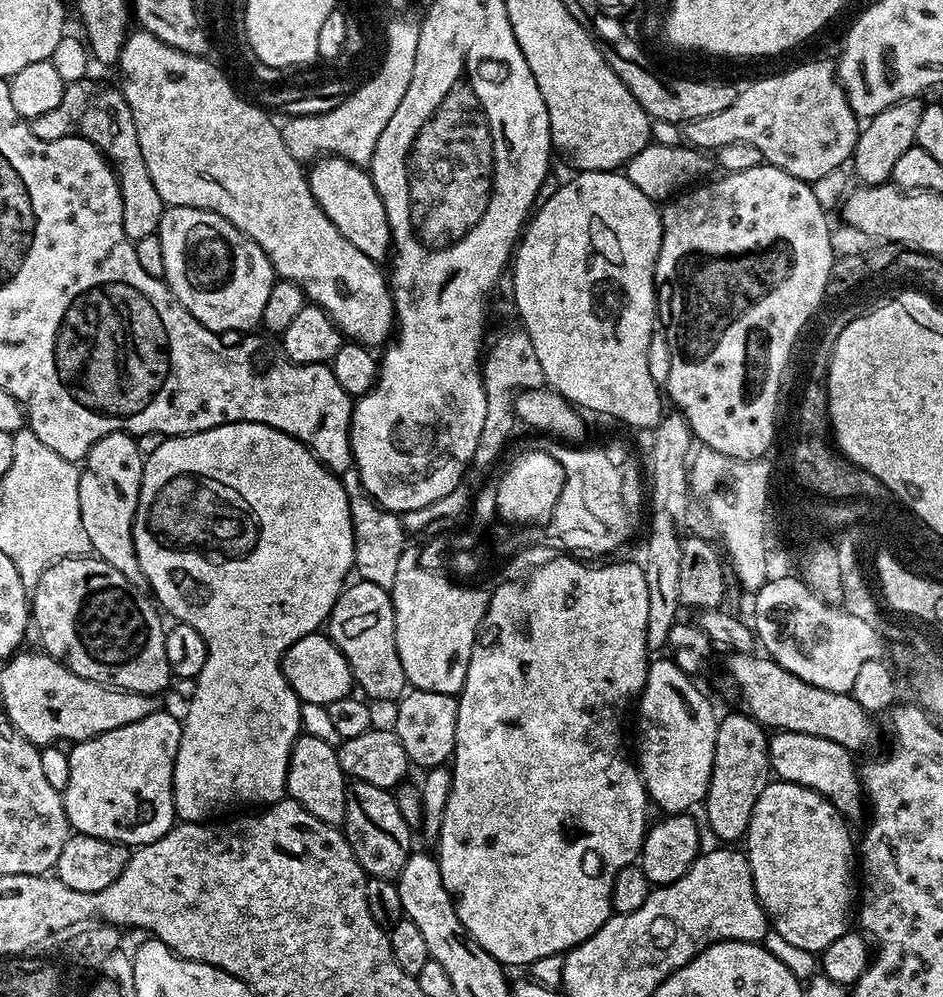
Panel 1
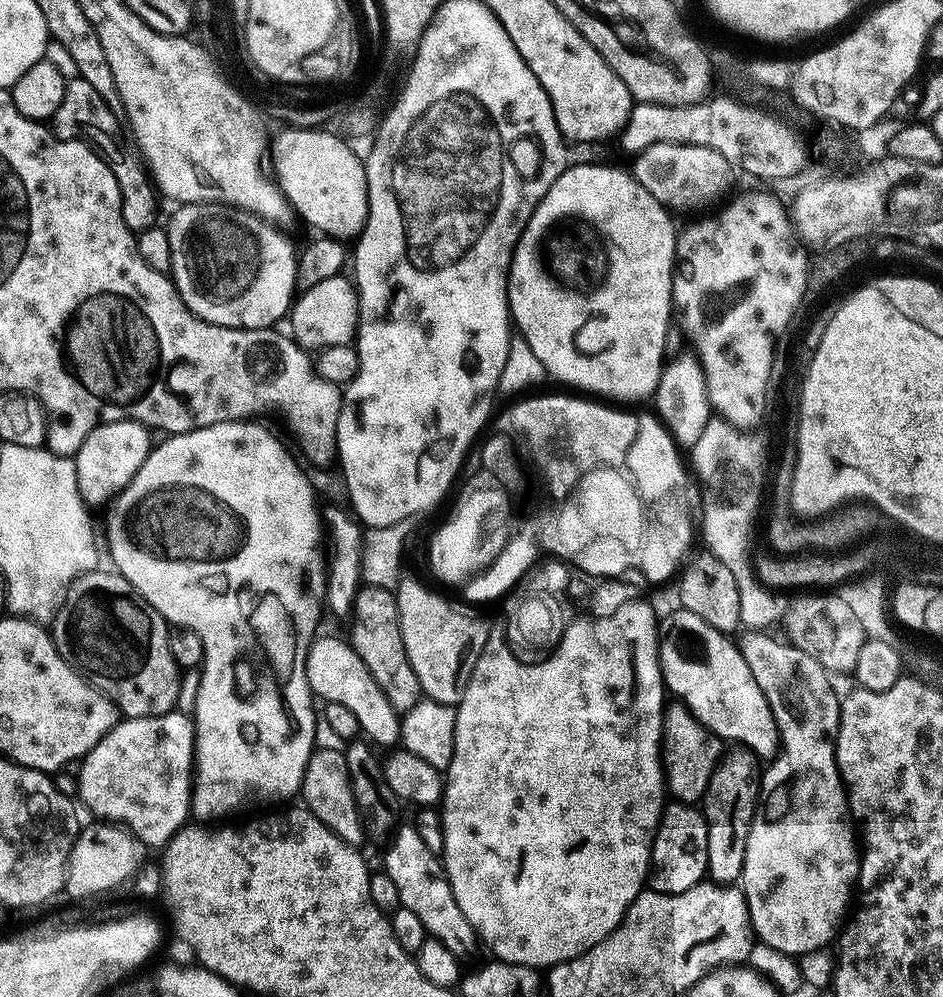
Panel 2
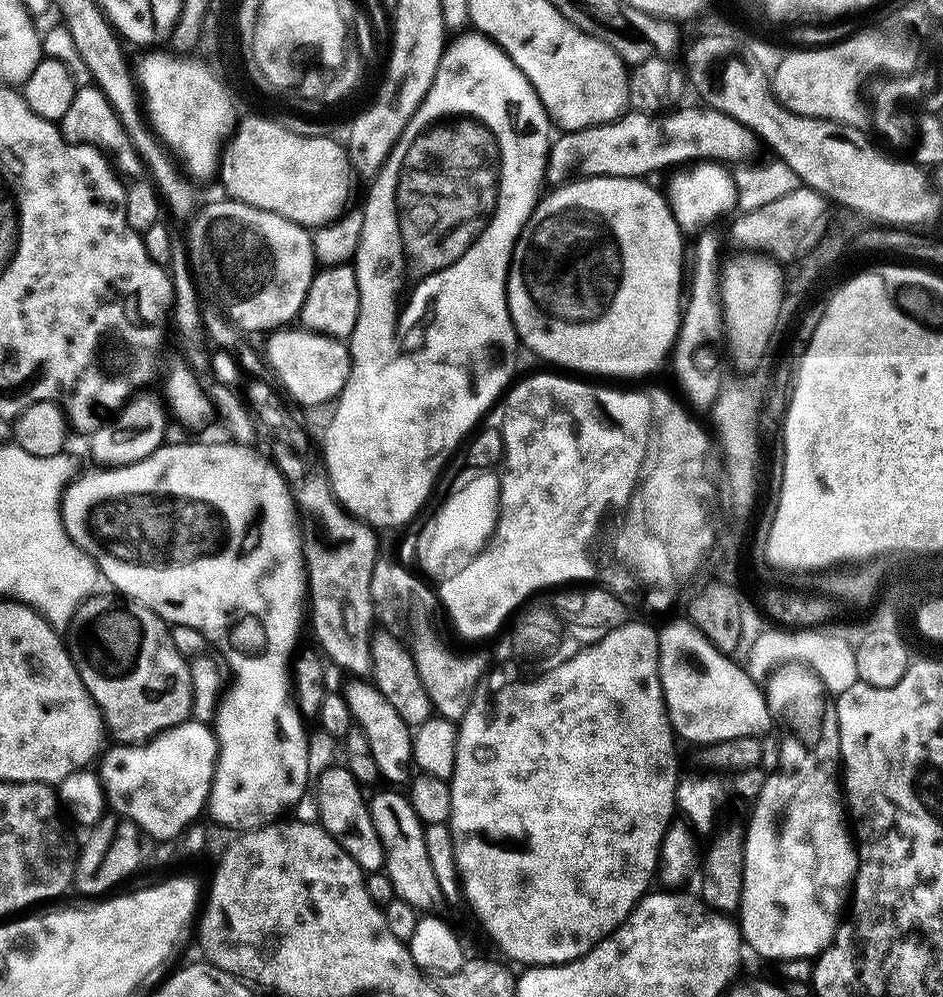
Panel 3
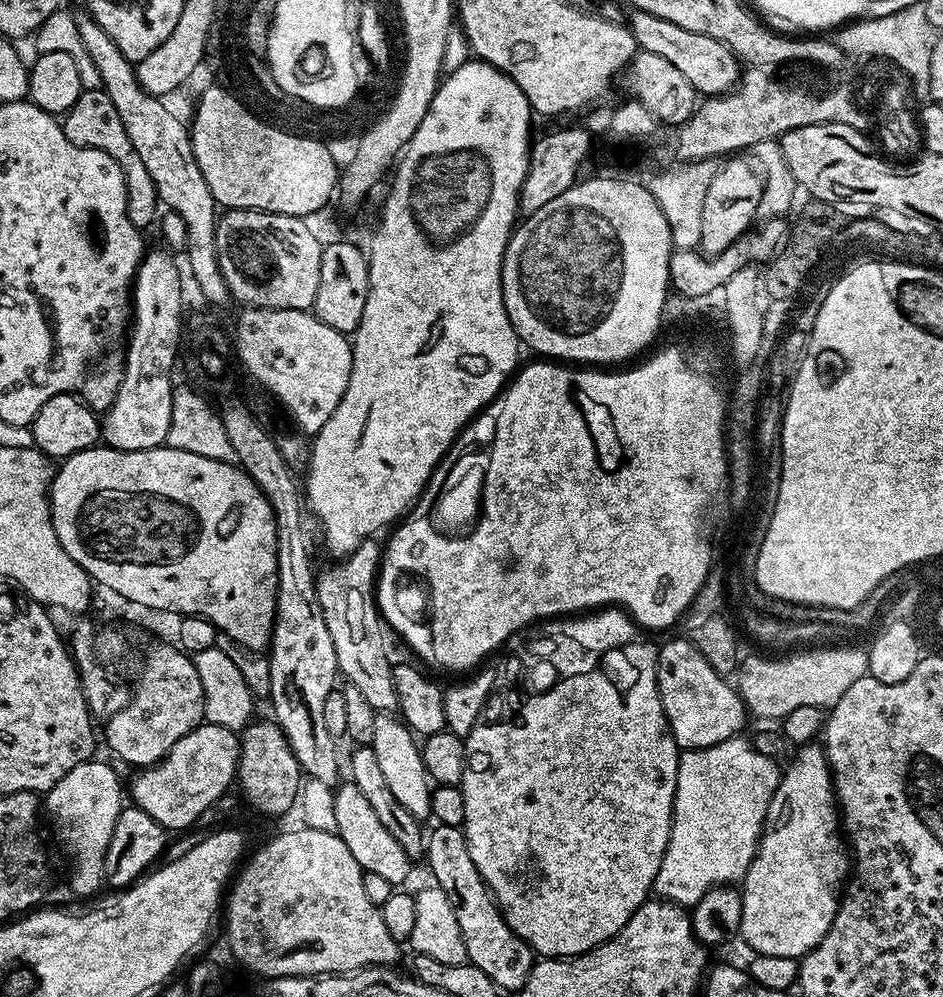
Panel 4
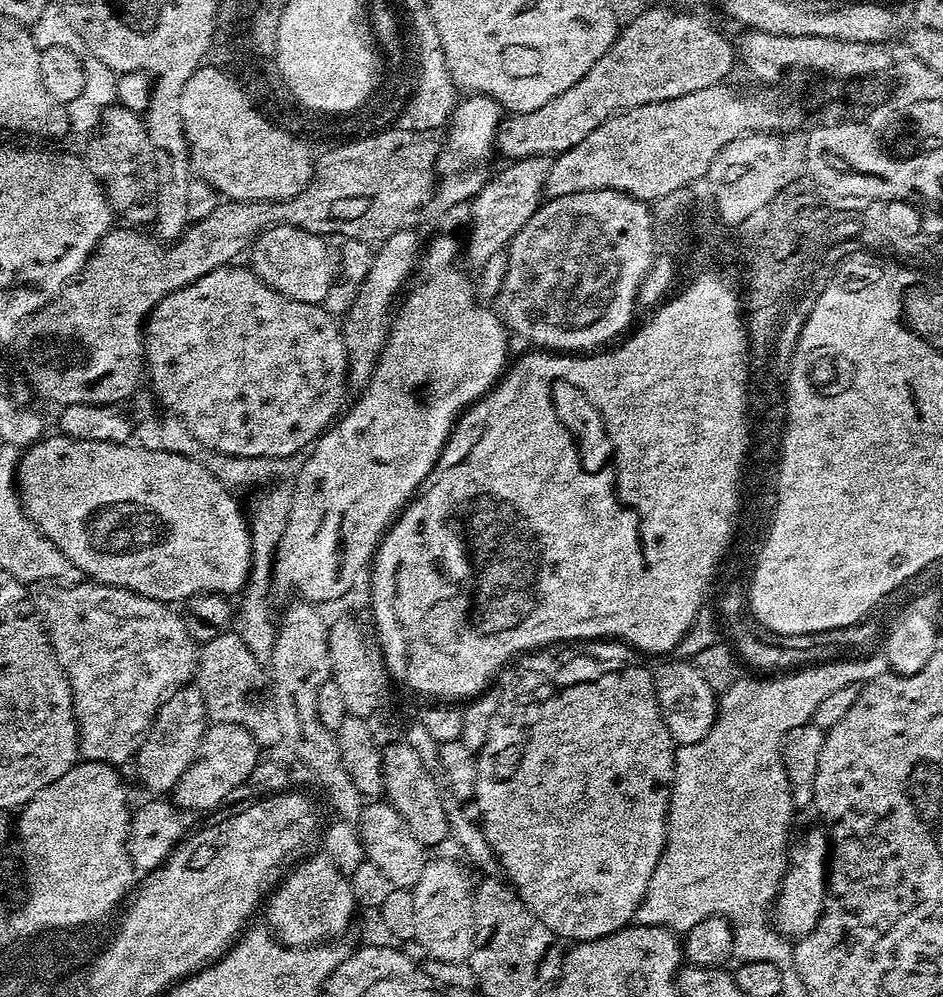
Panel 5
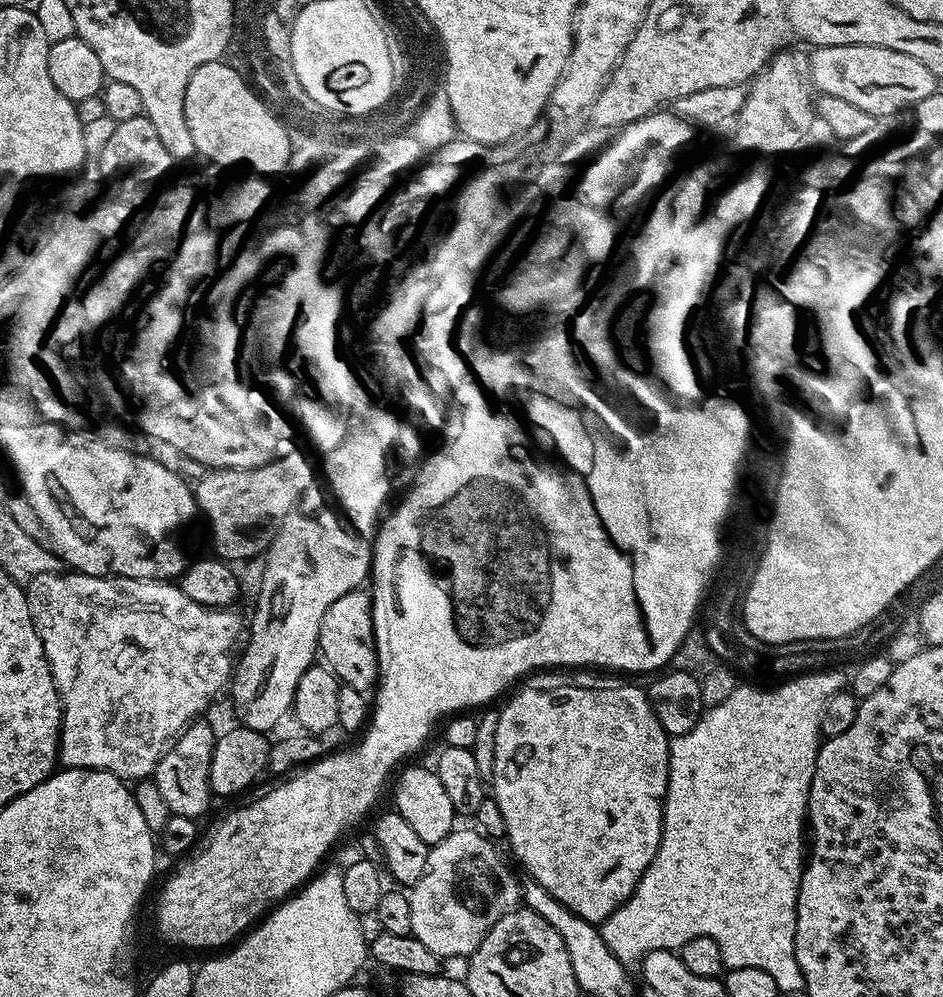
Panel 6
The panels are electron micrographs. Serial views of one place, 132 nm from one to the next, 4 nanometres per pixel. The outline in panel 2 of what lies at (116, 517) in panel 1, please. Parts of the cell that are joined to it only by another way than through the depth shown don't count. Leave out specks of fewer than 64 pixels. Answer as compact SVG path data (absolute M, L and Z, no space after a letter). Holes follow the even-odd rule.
M122 419L109 424L101 423L85 438L74 457L78 490L85 505L107 505L115 501L132 481L134 474L138 474L142 462L146 462L148 453L152 451L154 440L148 435L150 432L145 425L137 424L135 420Z

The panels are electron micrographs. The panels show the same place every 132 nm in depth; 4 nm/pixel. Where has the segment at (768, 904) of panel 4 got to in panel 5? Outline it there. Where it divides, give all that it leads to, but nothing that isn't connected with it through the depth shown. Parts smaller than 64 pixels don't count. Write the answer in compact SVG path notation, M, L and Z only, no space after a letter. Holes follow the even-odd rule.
M823 827L812 828L788 849L788 869L776 894L770 919L777 930L789 938L805 936L814 928L824 909L824 890L830 863L830 841Z

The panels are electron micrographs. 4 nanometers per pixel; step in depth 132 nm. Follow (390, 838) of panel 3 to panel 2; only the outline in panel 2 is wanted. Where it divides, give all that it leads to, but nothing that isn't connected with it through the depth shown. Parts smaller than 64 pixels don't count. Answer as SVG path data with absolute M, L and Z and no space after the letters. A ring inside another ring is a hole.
M415 827L402 828L391 837L392 845L384 856L382 871L390 874L394 886L398 886L401 905L420 919L422 926L426 926L429 937L448 948L450 954L464 958L467 952L475 950L476 944L478 948L478 937L466 914L458 910L458 902L454 898L451 886L448 885L448 875L444 873L441 857L432 852L430 846L426 846L426 842L422 842Z

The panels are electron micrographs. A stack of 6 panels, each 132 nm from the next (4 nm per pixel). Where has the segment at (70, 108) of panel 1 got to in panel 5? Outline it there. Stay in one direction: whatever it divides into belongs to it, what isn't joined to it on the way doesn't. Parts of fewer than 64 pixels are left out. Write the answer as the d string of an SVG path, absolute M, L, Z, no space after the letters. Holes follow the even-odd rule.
M113 104L100 114L99 127L86 155L88 169L104 186L112 211L128 226L152 226L158 210L158 170L154 166L154 146L148 137L147 123L141 113Z

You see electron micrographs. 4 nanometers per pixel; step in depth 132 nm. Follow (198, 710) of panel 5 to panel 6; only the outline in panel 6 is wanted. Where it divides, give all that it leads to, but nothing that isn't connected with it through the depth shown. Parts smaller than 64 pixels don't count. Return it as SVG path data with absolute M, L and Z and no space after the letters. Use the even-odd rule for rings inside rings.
M197 718L185 726L184 731L164 749L163 756L156 763L154 781L156 792L171 815L200 818L207 810L208 803L214 800L213 790L208 784L208 774L217 735L217 729L212 729L204 718Z

